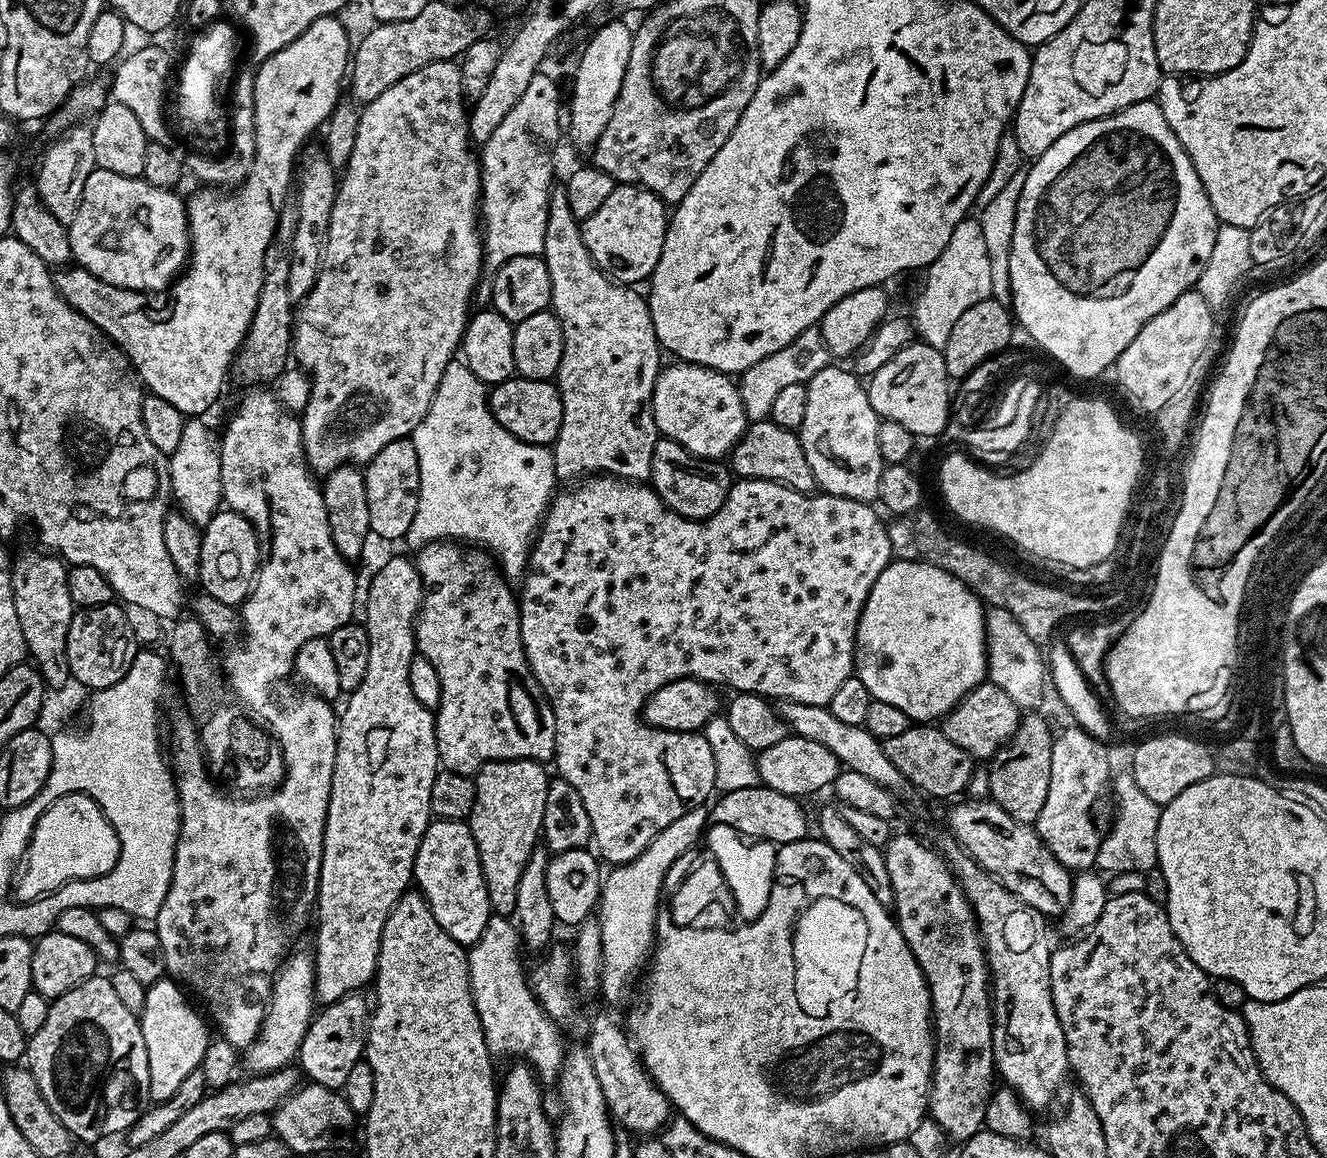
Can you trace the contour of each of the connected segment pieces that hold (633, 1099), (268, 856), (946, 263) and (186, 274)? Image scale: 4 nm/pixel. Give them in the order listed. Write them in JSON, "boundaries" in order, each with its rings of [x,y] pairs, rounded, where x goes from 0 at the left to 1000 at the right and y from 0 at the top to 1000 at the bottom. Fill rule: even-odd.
{"boundaries":[[[[458,877],[448,878],[446,885],[443,888],[442,899],[443,913],[446,915],[451,938],[454,938],[454,948],[457,948],[458,963],[462,968],[466,973],[468,971],[472,977],[477,978],[473,978],[477,982],[494,982],[503,970],[508,958],[504,953],[502,945],[494,939],[494,935],[485,923],[485,917],[474,892],[468,885],[467,888]]],[[[190,333],[186,336],[187,339],[182,344],[181,350],[178,352],[178,357],[173,361],[172,367],[169,370],[169,377],[166,377],[164,380],[168,434],[174,441],[182,444],[190,452],[193,459],[193,464],[196,469],[196,489],[193,491],[193,500],[190,503],[189,511],[188,511],[187,515],[184,517],[184,521],[180,522],[179,525],[184,554],[182,556],[176,557],[170,566],[167,566],[167,584],[170,588],[171,593],[173,595],[174,600],[201,631],[206,634],[206,638],[211,643],[211,650],[214,655],[214,674],[207,682],[202,682],[198,686],[190,686],[186,689],[181,689],[184,691],[177,691],[176,688],[171,687],[169,684],[165,684],[163,681],[164,674],[157,668],[154,655],[154,645],[151,643],[151,633],[148,626],[146,624],[145,619],[138,617],[139,618],[134,619],[130,623],[130,630],[127,632],[126,630],[125,632],[125,653],[128,657],[130,673],[133,674],[133,685],[136,690],[136,719],[133,725],[128,765],[125,769],[125,775],[122,779],[122,786],[119,786],[116,795],[118,806],[122,813],[124,840],[132,846],[133,850],[143,855],[144,859],[147,863],[148,860],[154,866],[154,871],[153,870],[153,873],[156,875],[159,883],[162,887],[163,884],[166,887],[165,894],[170,900],[176,902],[179,907],[188,904],[193,899],[193,896],[196,894],[196,889],[199,886],[199,877],[202,874],[202,864],[205,860],[205,851],[208,849],[208,844],[215,832],[219,820],[221,818],[221,816],[219,817],[220,811],[231,798],[233,801],[234,792],[237,788],[238,770],[241,767],[241,745],[243,744],[243,734],[244,733],[246,703],[247,702],[249,682],[250,681],[250,673],[252,672],[255,618],[252,614],[250,616],[251,609],[245,604],[244,602],[239,601],[234,596],[223,598],[222,592],[217,588],[217,583],[219,585],[221,583],[223,575],[223,566],[226,559],[234,553],[246,550],[247,547],[255,544],[255,541],[263,538],[266,535],[265,524],[268,522],[269,524],[270,522],[270,515],[268,518],[268,494],[265,491],[268,490],[263,484],[259,484],[258,478],[255,478],[255,475],[252,472],[252,466],[249,465],[249,451],[246,447],[244,426],[242,419],[240,417],[239,412],[233,405],[232,397],[229,395],[225,362],[211,350],[207,338],[202,336],[201,339],[200,336],[201,334],[199,333]]],[[[728,188],[722,192],[719,202],[716,202],[716,209],[713,209],[713,216],[699,229],[696,238],[696,246],[690,256],[690,286],[696,296],[711,302],[713,295],[716,295],[716,288],[722,275],[725,275],[731,264],[745,258],[748,254],[746,219],[743,219],[743,206],[738,189]]],[[[243,14],[243,16],[240,16],[240,19],[237,19],[234,22],[225,33],[222,33],[222,36],[219,36],[219,40],[216,40],[213,43],[207,45],[206,48],[202,48],[200,51],[195,53],[194,58],[196,58],[196,60],[192,60],[191,62],[191,105],[193,106],[193,132],[191,133],[191,140],[188,143],[188,147],[182,158],[177,160],[174,164],[169,165],[163,161],[154,161],[150,163],[151,166],[146,167],[143,171],[141,170],[142,224],[138,229],[136,237],[127,246],[126,250],[123,252],[105,252],[104,250],[98,250],[97,249],[90,249],[83,244],[77,244],[71,237],[68,237],[64,231],[60,230],[46,231],[41,238],[42,250],[44,250],[45,256],[56,268],[59,268],[59,271],[62,271],[68,278],[71,278],[71,282],[74,282],[74,285],[77,285],[80,288],[81,291],[95,305],[97,313],[99,313],[99,317],[102,319],[103,325],[106,326],[106,332],[108,332],[114,341],[118,342],[119,344],[125,344],[125,347],[128,347],[128,351],[131,351],[142,361],[153,360],[154,358],[153,356],[165,344],[166,338],[169,335],[169,327],[171,326],[172,321],[173,325],[173,319],[176,317],[178,305],[181,303],[181,299],[184,296],[185,288],[188,285],[188,278],[191,275],[191,264],[194,264],[194,253],[197,250],[200,216],[206,209],[206,205],[209,203],[213,189],[213,184],[211,184],[211,182],[214,180],[214,172],[216,172],[216,169],[218,172],[219,163],[222,159],[222,146],[224,144],[225,136],[227,134],[226,127],[228,126],[229,120],[231,120],[238,110],[240,111],[242,108],[246,104],[247,101],[250,99],[251,95],[252,95],[258,83],[258,80],[256,80],[256,72],[258,72],[258,69],[260,72],[261,63],[264,59],[262,28],[259,25],[259,21],[256,18],[256,16],[253,14]]]]}

